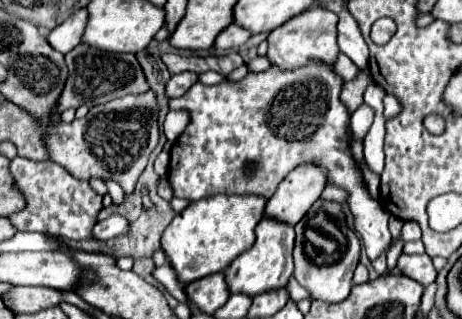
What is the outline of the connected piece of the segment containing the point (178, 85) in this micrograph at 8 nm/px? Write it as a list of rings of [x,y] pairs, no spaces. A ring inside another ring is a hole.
[[[183,71],[183,73],[175,73],[169,83],[167,83],[167,95],[173,99],[173,97],[181,97],[195,81],[199,79],[197,73],[193,71]]]

